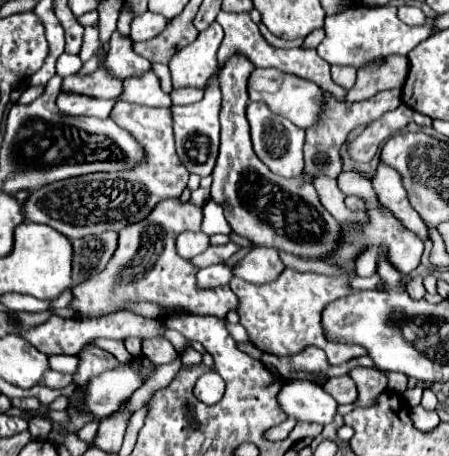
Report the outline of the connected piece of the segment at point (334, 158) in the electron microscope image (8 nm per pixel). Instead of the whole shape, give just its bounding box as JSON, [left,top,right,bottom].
[303,89,401,177]

